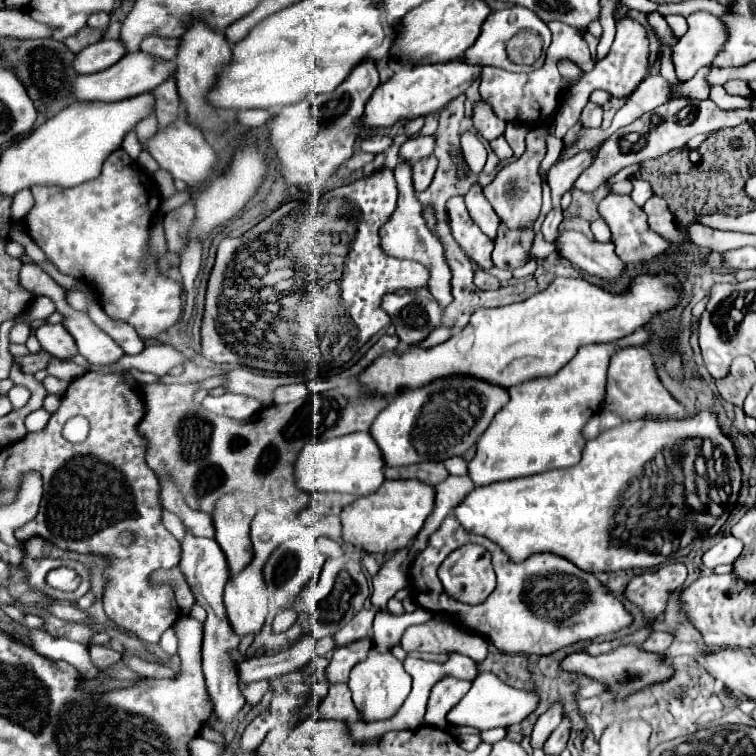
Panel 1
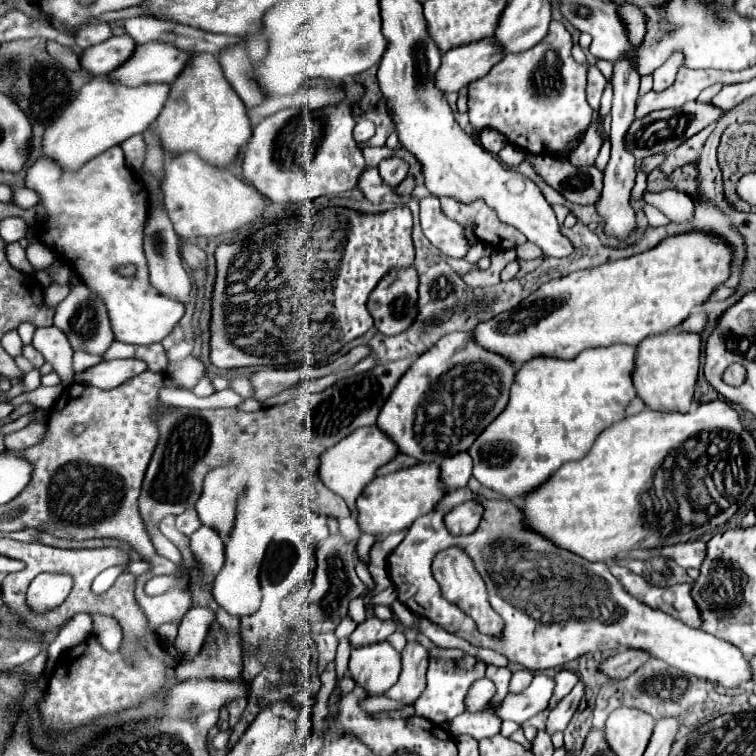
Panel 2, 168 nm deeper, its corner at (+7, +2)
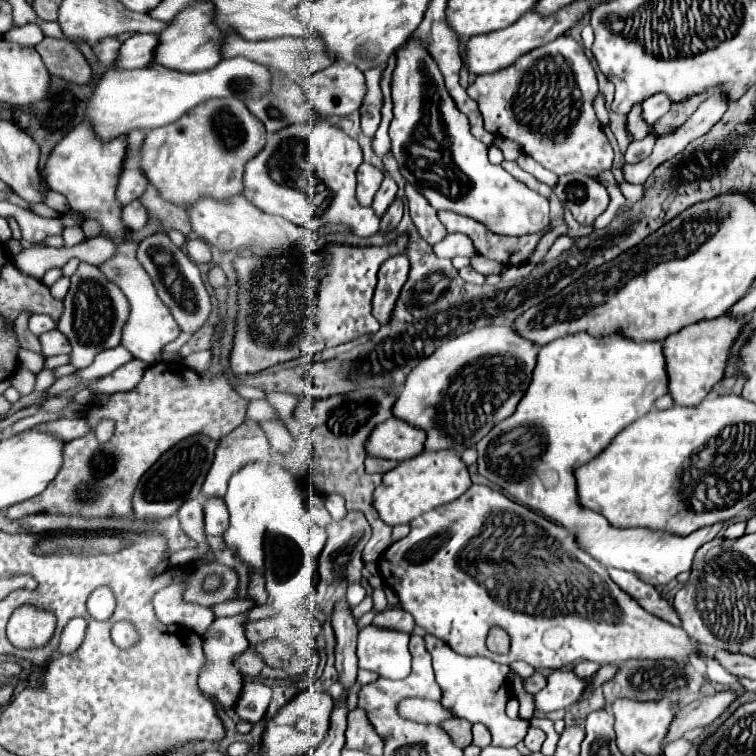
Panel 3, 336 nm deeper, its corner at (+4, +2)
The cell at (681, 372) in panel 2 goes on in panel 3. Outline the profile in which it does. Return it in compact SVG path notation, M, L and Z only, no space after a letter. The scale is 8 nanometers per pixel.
M720 316L708 322L696 322L680 332L662 340L662 352L666 358L668 374L668 394L678 406L696 406L712 390L716 382L722 380L724 366L728 362L728 348L738 336L738 330L746 324L748 318L730 318Z

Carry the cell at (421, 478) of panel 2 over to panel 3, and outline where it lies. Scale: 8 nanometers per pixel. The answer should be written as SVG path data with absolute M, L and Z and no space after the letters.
M422 452L400 462L396 468L382 476L382 484L374 490L374 508L380 514L380 520L384 520L388 526L408 524L416 516L456 500L464 490L470 488L470 484L468 468L456 452Z

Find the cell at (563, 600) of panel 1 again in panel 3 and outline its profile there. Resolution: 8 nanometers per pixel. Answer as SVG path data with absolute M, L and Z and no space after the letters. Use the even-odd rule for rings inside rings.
M472 484L458 500L412 520L410 534L380 556L378 570L404 610L412 612L416 626L422 626L464 656L486 656L500 664L524 660L534 670L546 672L568 668L582 660L598 664L620 664L630 658L688 662L690 656L704 652L680 626L644 612L632 596L614 584L608 570L578 546L572 532L508 500L490 486ZM488 622L498 622L510 634L512 646L506 656L492 654L486 648Z

